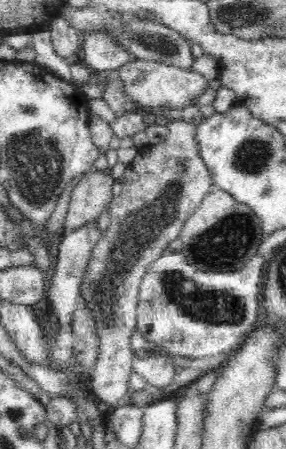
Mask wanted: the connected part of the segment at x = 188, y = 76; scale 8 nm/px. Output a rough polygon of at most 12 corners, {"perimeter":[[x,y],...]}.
{"perimeter":[[137,59],[117,69],[138,110],[195,104],[201,74]]}

